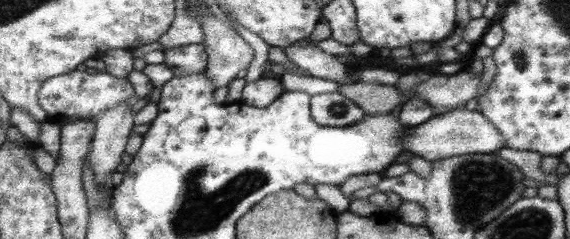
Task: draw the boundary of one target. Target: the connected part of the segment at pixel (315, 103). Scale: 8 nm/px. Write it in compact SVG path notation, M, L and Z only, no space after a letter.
M337 92L310 96L313 119L327 127L344 127L362 121L366 114L363 107Z

